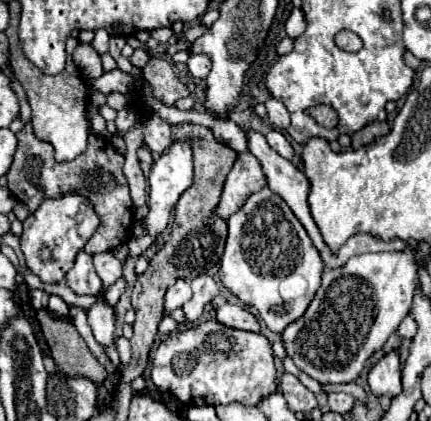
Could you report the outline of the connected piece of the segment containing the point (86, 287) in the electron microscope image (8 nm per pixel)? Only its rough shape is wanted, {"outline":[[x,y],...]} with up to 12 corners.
{"outline":[[85,251],[65,279],[77,295],[99,295],[103,283]]}

